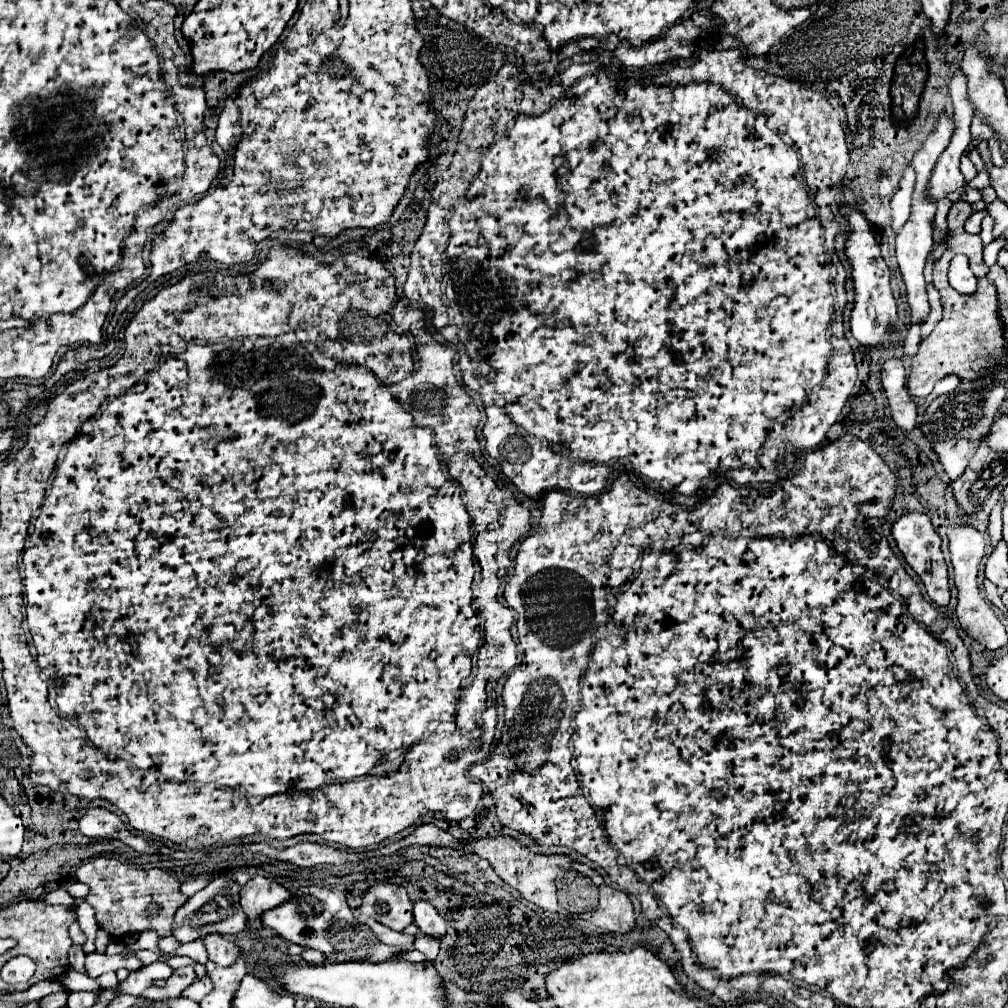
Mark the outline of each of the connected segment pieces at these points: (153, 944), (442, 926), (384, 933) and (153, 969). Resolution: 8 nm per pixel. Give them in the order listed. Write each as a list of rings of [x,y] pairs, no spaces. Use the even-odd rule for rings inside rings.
[[[150,929],[148,931],[142,931],[138,935],[138,941],[134,945],[128,945],[124,953],[134,953],[138,949],[150,949],[154,953],[160,953],[158,951],[158,935],[156,935],[156,931],[150,931]]]
[[[416,901],[414,903],[414,923],[420,929],[420,933],[424,933],[428,937],[442,939],[446,935],[446,921],[426,901]]]
[[[368,919],[368,927],[374,931],[374,935],[376,935],[380,941],[384,941],[384,943],[388,943],[388,945],[396,945],[396,947],[410,947],[410,945],[414,943],[414,937],[408,937],[406,933],[392,931],[392,929],[380,925],[380,923],[374,921],[374,919]]]
[[[152,963],[142,967],[140,971],[134,971],[128,975],[126,981],[122,981],[118,985],[120,993],[128,993],[128,995],[140,995],[144,989],[152,987],[154,981],[158,979],[168,979],[174,973],[174,969],[166,963]]]

